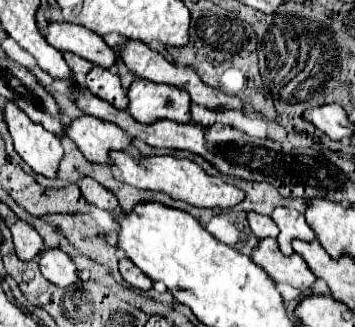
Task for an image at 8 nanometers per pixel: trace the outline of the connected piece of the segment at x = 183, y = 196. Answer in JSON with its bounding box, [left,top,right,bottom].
[111,151,245,207]

